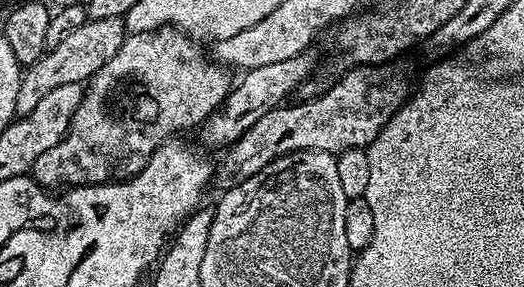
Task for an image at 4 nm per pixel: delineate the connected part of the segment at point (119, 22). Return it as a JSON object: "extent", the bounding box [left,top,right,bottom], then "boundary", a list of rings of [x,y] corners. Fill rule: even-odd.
{"extent":[16,17,126,116],"boundary":[[[106,17],[106,21],[89,19],[88,22],[78,25],[70,37],[64,38],[59,45],[47,48],[38,61],[34,61],[29,67],[23,68],[20,84],[18,85],[18,101],[16,102],[17,116],[28,115],[46,97],[46,93],[51,93],[58,89],[58,85],[81,85],[87,84],[92,76],[110,61],[118,53],[118,49],[124,44],[126,38],[126,28],[123,19]]]}

